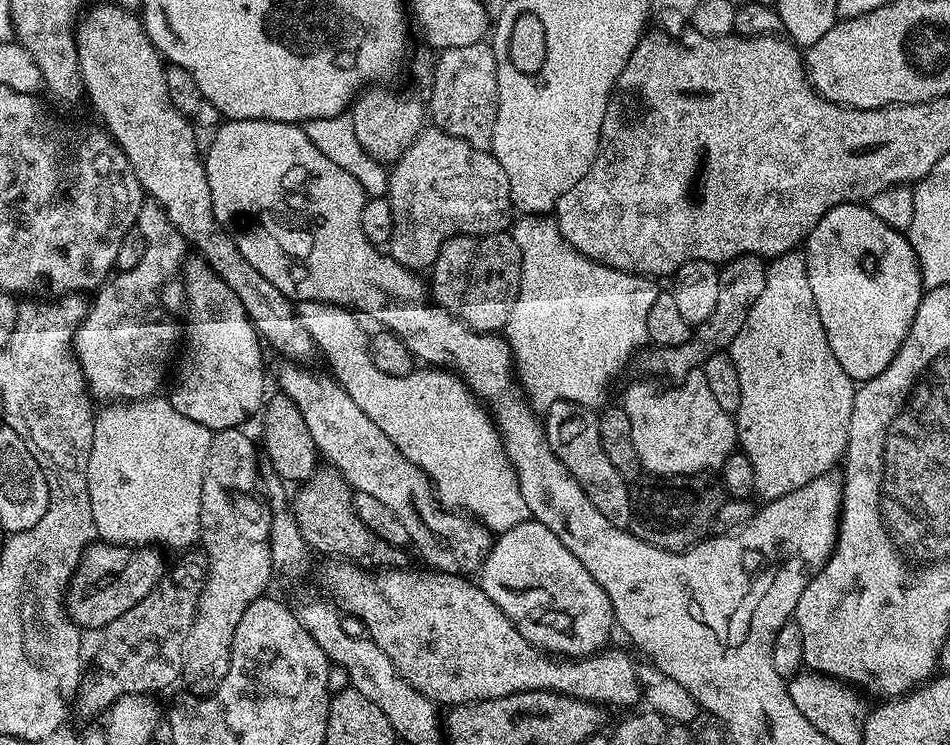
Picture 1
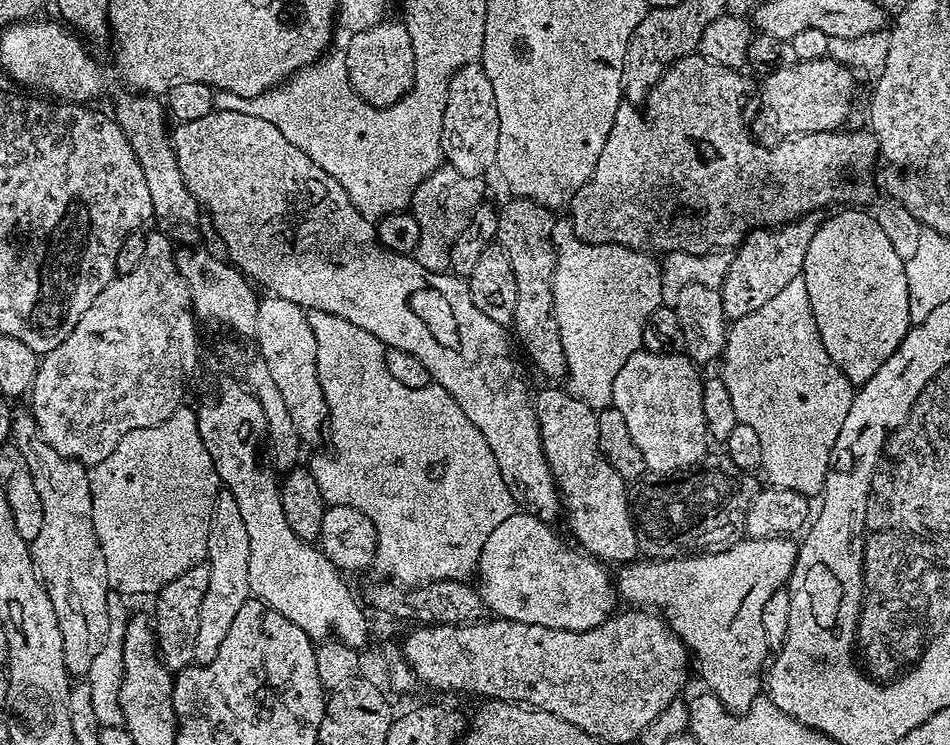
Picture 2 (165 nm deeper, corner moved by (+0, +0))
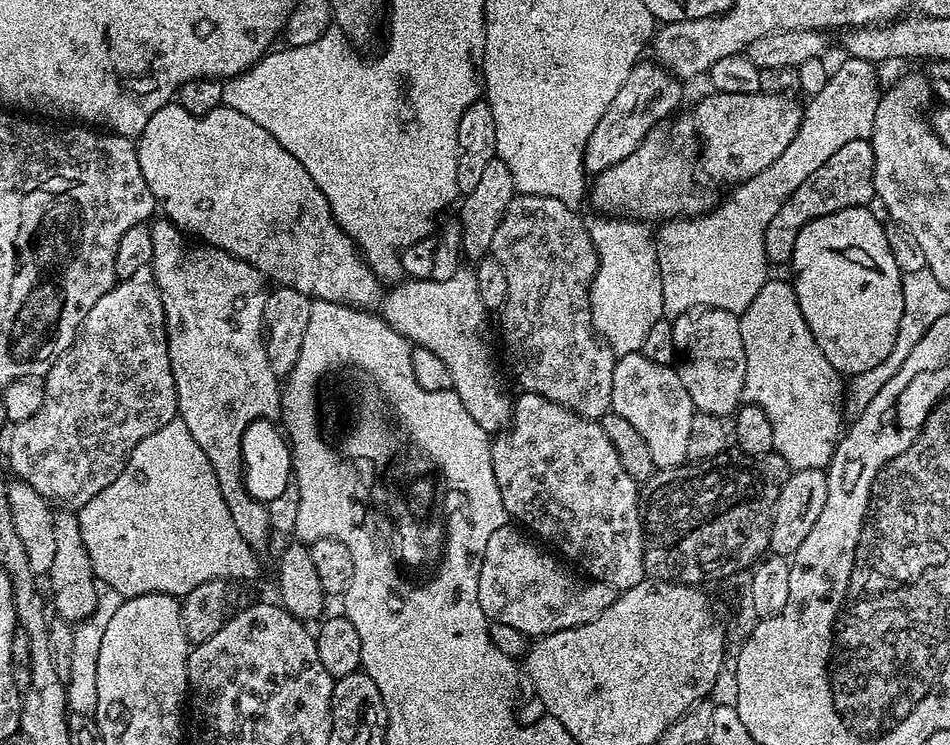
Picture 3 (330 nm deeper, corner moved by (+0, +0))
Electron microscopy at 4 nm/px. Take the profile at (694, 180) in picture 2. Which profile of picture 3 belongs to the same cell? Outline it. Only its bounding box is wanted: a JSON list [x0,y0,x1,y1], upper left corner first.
[590,130,714,222]

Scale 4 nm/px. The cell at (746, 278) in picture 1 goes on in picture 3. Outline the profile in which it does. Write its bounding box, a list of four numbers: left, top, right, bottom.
[764,140,875,265]

